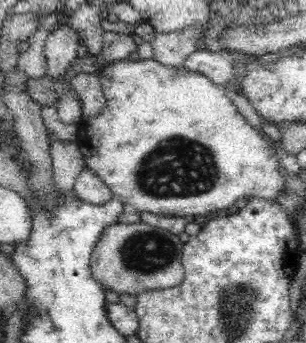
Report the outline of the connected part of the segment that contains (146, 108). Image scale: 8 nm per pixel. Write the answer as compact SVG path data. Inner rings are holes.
M129 58L116 60L116 63L108 65L98 75L106 106L98 114L88 118L88 125L79 125L80 133L77 133L77 144L79 145L86 169L98 176L109 188L118 200L122 200L128 209L136 212L153 213L166 217L186 217L186 215L207 215L210 212L223 210L228 212L236 199L240 197L261 197L266 200L275 200L276 196L284 189L285 176L280 175L278 170L281 166L275 152L272 151L271 142L264 139L262 135L248 123L244 116L240 115L238 109L232 105L227 97L224 86L215 84L209 77L200 72L188 71L184 66L162 65L157 59L142 59L142 61L131 61Z

